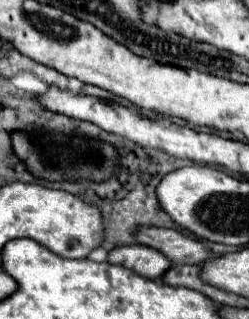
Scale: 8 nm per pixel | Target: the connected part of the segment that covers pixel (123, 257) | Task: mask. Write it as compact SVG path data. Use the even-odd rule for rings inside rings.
M122 245L108 251L108 261L114 265L122 265L146 279L158 279L162 273L172 265L162 255L162 269L160 269L160 253L156 249L144 245Z

